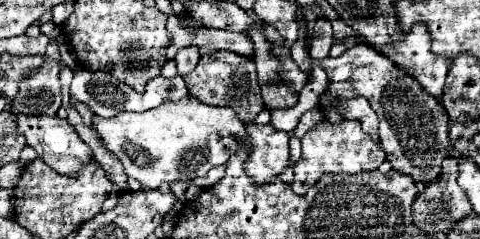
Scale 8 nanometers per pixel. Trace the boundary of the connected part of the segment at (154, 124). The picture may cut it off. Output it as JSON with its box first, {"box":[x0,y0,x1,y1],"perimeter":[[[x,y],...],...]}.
{"box":[93,96,251,188],"perimeter":[[[185,96],[177,102],[163,102],[157,108],[145,112],[121,112],[115,118],[93,118],[93,126],[99,132],[103,144],[121,160],[125,174],[129,178],[139,180],[145,188],[157,188],[163,182],[173,180],[191,180],[197,176],[205,176],[213,166],[221,166],[227,162],[229,154],[237,150],[251,150],[251,138],[245,130],[245,124],[237,118],[233,108],[219,108],[203,104],[193,96]]]}

